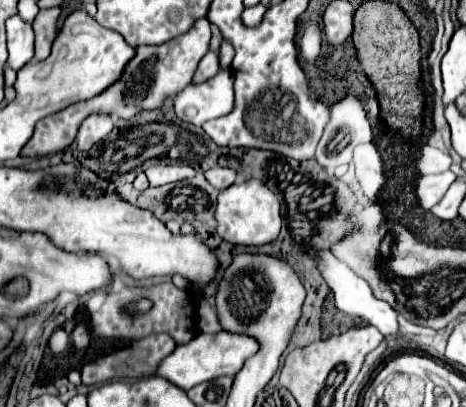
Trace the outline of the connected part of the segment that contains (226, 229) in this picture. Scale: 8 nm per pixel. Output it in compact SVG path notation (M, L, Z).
M253 178L243 184L233 184L231 188L219 194L219 206L215 212L217 232L225 242L231 242L237 246L271 244L279 238L279 232L283 226L279 208L281 208L279 198L261 180Z

